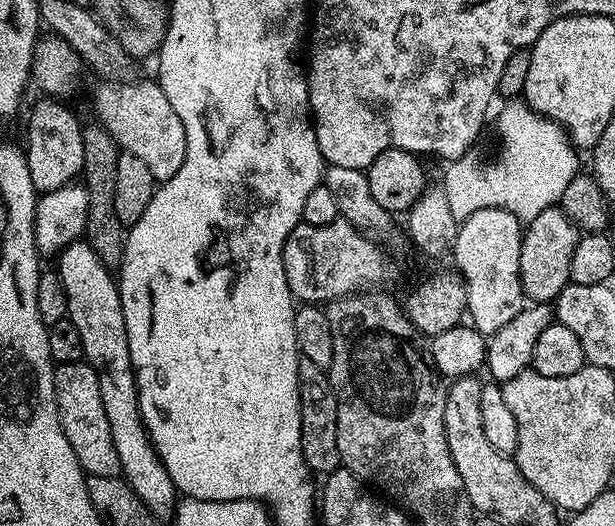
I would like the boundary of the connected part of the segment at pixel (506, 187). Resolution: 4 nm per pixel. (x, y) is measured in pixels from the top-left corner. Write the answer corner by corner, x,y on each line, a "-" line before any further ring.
521,100
510,101
502,108
501,115
497,118
497,138
501,141
501,151
498,152
497,159
487,163
485,167
481,167
473,156
454,158
446,165
449,167
445,170
443,189
447,196
448,207
451,208
452,215
459,220
469,218
483,208
501,208
527,224
532,218
539,216
539,212
560,203
567,184
571,184
571,180
579,172
578,151
574,149
565,131
557,123
542,118

